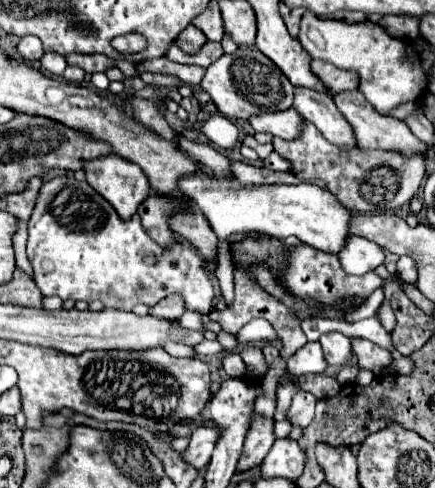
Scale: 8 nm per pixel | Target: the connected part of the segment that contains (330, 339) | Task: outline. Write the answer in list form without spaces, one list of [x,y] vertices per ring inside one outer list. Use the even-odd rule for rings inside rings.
[[[327,332],[319,338],[319,344],[323,346],[325,360],[329,366],[347,366],[353,358],[351,338],[347,338],[341,332]]]

